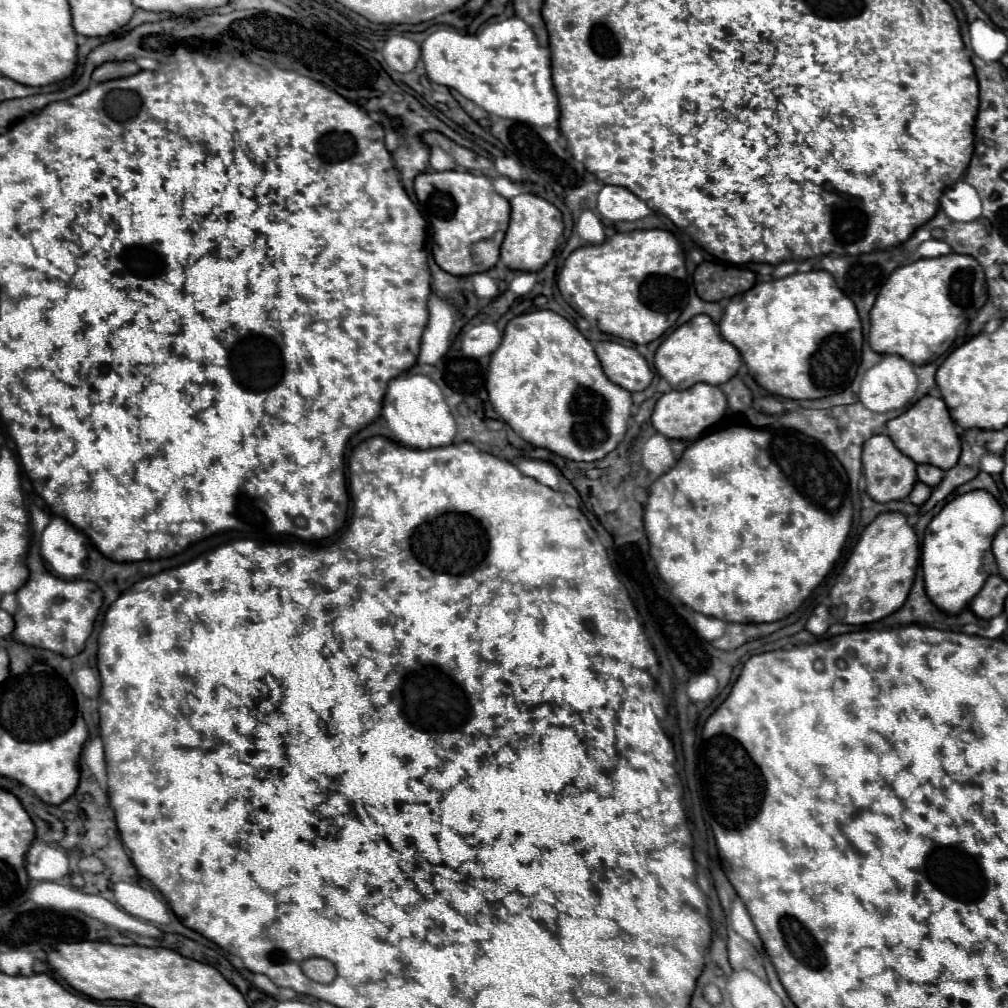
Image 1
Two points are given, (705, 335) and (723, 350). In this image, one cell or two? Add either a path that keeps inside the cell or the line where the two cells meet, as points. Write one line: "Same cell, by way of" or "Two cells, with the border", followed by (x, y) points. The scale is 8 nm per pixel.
Same cell, by way of (716, 340)

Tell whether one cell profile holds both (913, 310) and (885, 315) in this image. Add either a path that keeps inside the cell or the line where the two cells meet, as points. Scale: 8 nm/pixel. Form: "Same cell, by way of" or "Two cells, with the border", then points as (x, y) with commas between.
Same cell, by way of (899, 316)

